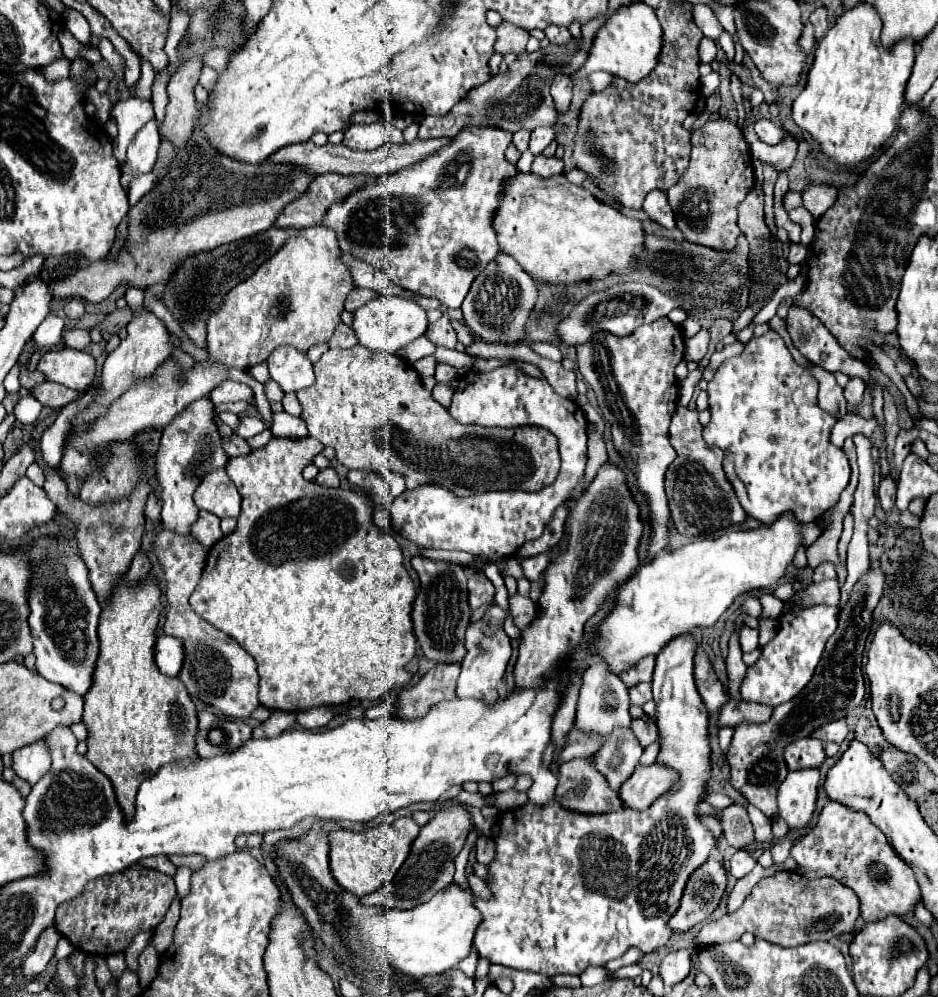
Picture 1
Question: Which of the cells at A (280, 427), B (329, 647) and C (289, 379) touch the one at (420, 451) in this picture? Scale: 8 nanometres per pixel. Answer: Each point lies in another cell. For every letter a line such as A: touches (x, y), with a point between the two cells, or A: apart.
A: touches (305, 425)
B: touches (317, 440)
C: touches (312, 383)

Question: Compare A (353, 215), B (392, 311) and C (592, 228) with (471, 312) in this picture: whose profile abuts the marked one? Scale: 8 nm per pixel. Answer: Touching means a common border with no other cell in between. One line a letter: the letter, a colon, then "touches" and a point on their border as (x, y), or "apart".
A: touches (475, 278)
B: apart
C: touches (520, 265)

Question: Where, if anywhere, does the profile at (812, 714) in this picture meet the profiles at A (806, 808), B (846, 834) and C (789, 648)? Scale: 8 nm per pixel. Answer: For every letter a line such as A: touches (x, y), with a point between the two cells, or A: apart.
A: touches (776, 793)
B: apart
C: touches (817, 664)

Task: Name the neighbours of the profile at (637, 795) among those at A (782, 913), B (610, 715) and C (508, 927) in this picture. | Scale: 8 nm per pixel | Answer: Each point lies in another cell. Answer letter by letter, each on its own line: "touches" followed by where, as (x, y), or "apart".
A: apart
B: touches (628, 778)
C: touches (663, 794)

